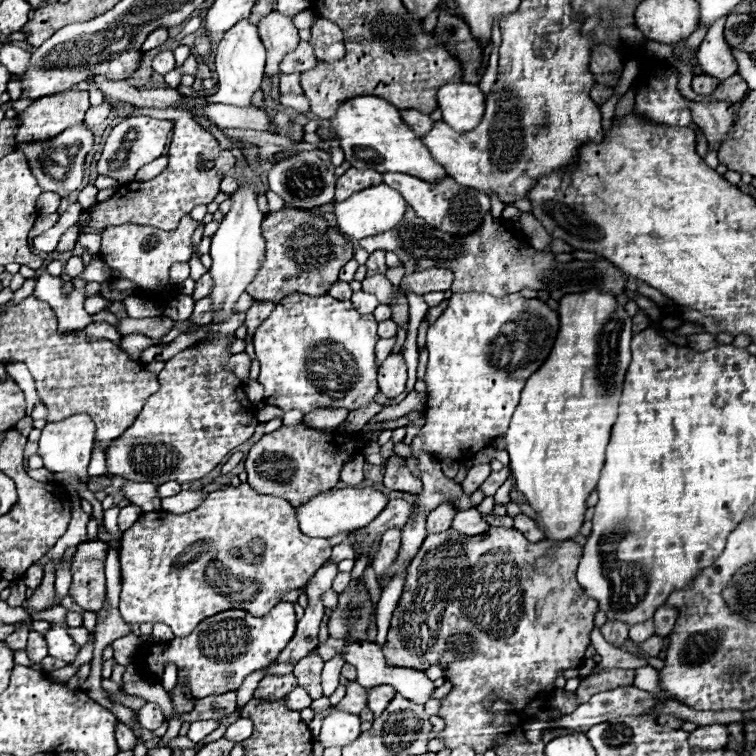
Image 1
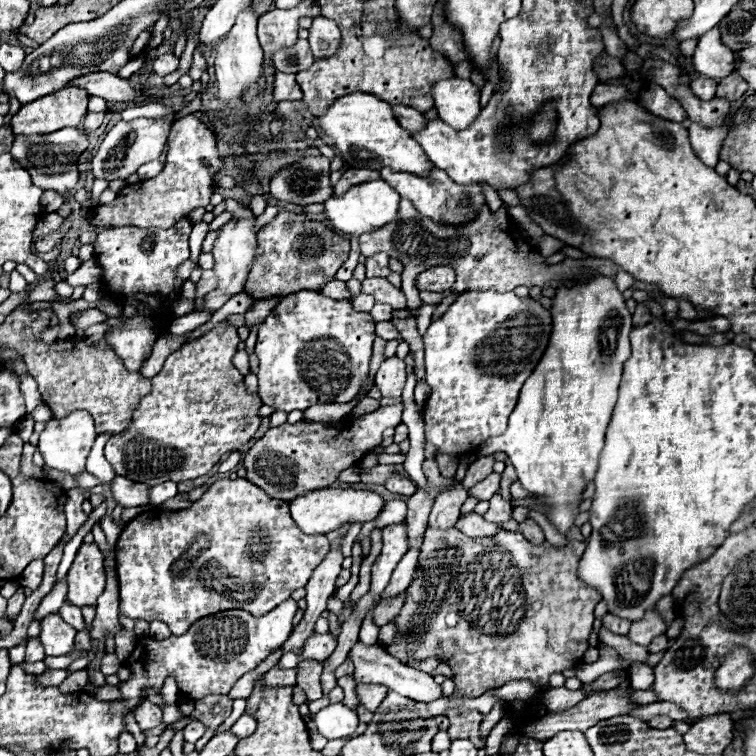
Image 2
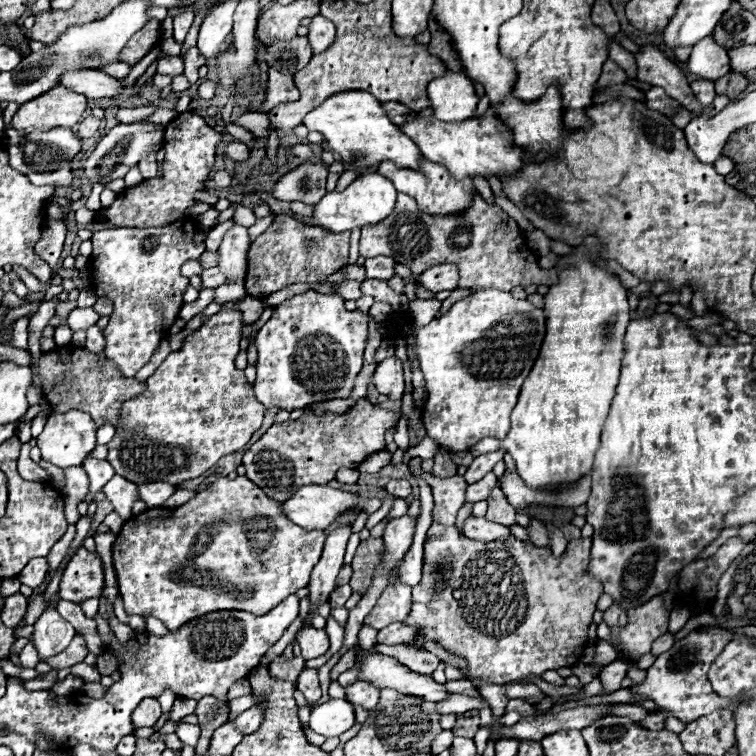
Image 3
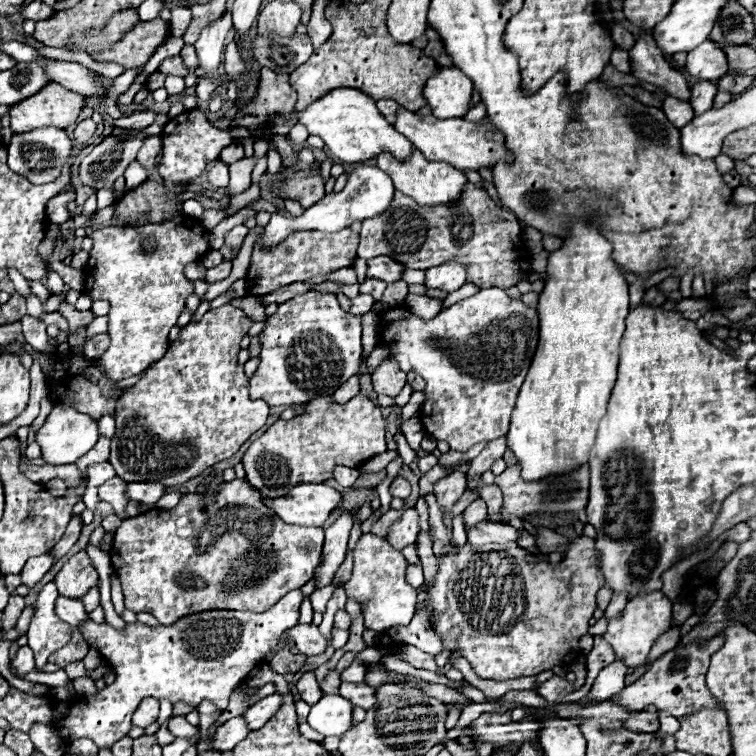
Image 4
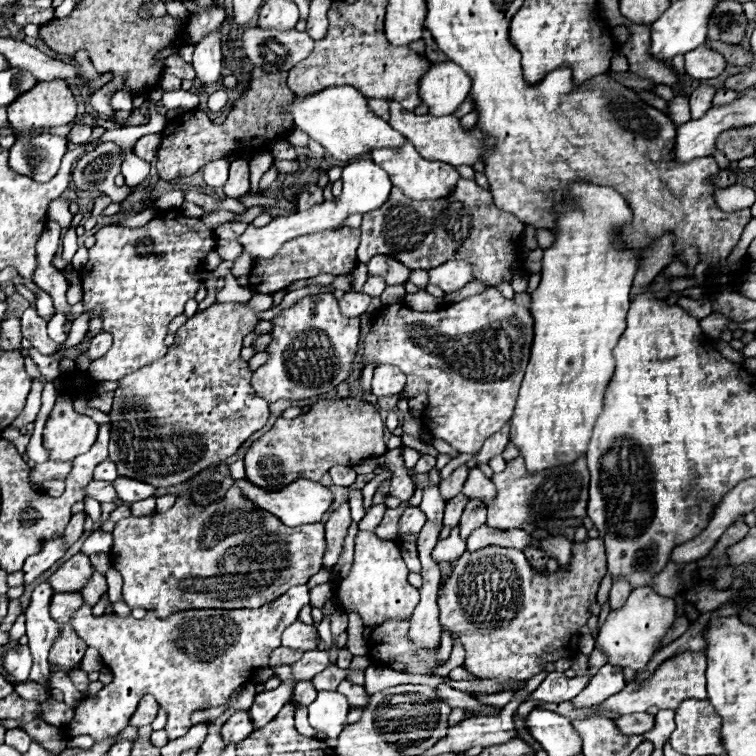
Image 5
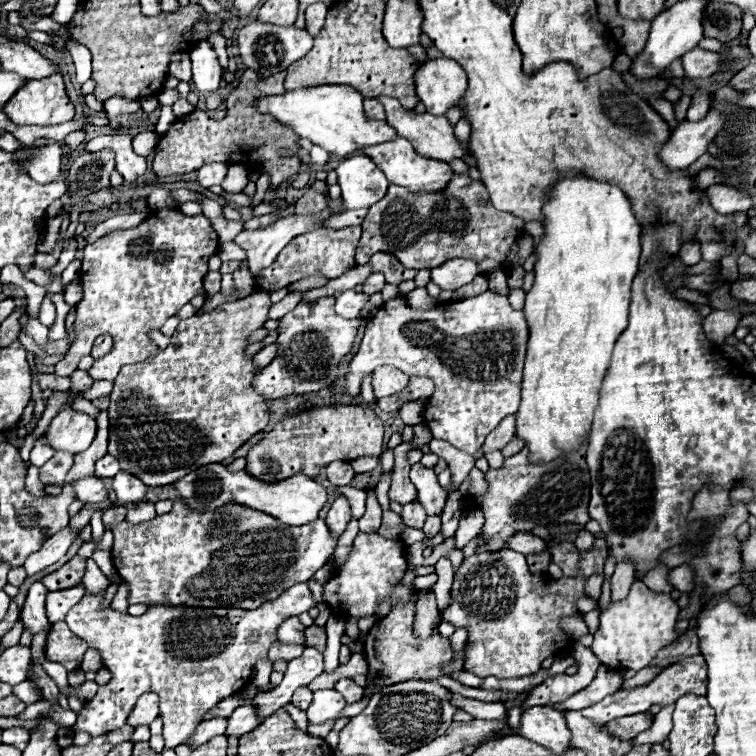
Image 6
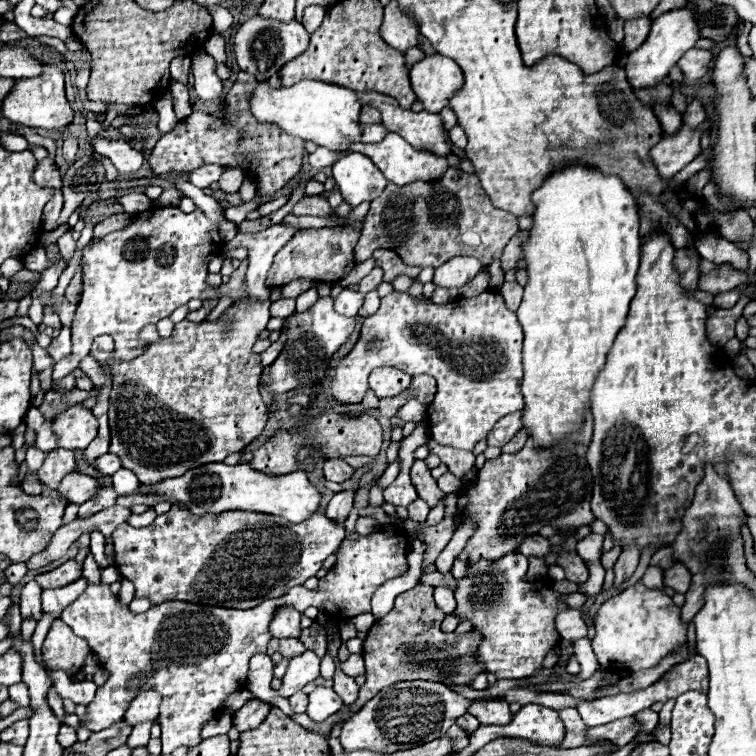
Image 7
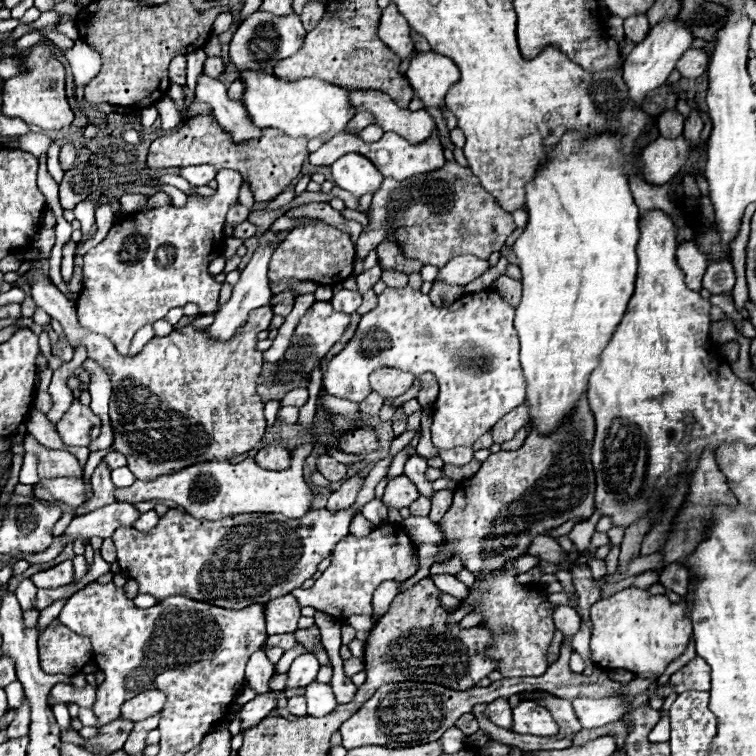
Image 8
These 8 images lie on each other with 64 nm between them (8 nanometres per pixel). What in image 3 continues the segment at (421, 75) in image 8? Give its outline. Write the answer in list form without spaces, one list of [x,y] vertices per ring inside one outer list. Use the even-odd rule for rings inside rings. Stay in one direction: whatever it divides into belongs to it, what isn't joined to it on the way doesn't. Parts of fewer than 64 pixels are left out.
[[[452,70],[428,84],[428,98],[432,102],[434,116],[448,122],[472,118],[478,104],[472,80],[466,74]]]

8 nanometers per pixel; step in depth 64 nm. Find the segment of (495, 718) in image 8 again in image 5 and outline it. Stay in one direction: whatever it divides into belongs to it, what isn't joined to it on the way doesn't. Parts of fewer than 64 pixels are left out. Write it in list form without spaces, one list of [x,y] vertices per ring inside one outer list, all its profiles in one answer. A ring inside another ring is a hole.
[[[446,684],[438,686],[438,694],[440,698],[444,698],[444,702],[448,702],[452,708],[466,708],[468,712],[474,712],[476,716],[496,716],[500,714],[500,708],[494,708],[494,706],[484,706],[480,704],[474,696],[466,694],[466,692],[460,692],[460,690],[454,690]]]

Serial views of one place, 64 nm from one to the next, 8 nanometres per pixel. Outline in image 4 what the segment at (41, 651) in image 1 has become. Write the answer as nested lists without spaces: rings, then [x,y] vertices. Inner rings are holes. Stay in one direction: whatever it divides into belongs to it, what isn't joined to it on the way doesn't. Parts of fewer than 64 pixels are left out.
[[[28,646],[18,648],[18,652],[16,652],[16,656],[12,658],[10,666],[12,666],[18,674],[28,674],[28,672],[32,672],[32,670],[34,670],[34,654],[32,654],[32,650],[30,650]]]

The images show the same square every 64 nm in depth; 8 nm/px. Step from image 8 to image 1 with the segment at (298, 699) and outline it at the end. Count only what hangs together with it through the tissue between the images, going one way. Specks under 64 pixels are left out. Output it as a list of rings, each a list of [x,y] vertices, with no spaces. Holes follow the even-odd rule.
[[[308,654],[294,666],[294,674],[298,684],[310,694],[312,700],[322,698],[322,686],[320,686],[320,672],[322,672],[324,660],[316,658],[316,654]]]

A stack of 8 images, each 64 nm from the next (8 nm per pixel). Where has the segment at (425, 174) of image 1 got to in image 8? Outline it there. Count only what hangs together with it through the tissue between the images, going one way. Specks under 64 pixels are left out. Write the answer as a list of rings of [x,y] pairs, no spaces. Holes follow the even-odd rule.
[[[238,70],[238,76],[244,82],[242,102],[252,122],[260,128],[280,128],[288,136],[326,136],[328,140],[344,132],[344,126],[354,116],[352,106],[348,106],[348,90],[340,86],[326,84],[316,78],[284,82],[274,74],[266,74],[260,70]],[[370,124],[366,126],[358,136],[360,138],[364,138],[364,142],[376,142],[376,138],[382,138],[382,130],[380,130],[380,126],[376,126],[376,124]]]

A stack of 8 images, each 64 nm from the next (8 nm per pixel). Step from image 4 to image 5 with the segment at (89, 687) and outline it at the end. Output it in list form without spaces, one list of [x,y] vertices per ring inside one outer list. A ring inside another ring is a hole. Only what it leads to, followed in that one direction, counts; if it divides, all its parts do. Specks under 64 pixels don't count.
[[[76,669],[69,673],[69,677],[79,692],[84,692],[90,683],[88,674],[81,669]]]

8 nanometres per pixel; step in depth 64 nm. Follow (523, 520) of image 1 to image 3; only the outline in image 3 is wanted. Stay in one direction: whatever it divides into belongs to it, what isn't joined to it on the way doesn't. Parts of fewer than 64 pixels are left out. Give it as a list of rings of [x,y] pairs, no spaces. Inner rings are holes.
[[[530,520],[528,538],[530,538],[530,542],[532,542],[534,546],[540,546],[540,548],[548,548],[548,546],[550,546],[548,530],[546,530],[546,526],[544,526],[540,520]]]

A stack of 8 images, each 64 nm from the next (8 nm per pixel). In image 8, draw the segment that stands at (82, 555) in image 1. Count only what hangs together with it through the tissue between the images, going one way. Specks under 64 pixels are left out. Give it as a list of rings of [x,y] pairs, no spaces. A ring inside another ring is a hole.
[[[66,560],[54,568],[48,568],[48,570],[42,570],[42,572],[36,572],[32,574],[32,582],[38,586],[38,588],[58,588],[58,586],[66,586],[70,584],[74,576],[74,568],[72,568],[72,560]]]

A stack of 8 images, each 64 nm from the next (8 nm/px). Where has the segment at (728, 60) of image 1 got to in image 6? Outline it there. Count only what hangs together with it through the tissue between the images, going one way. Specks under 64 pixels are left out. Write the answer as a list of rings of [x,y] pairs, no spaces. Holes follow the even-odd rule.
[[[694,48],[682,56],[686,78],[708,78],[720,70],[720,62],[720,54],[702,48]]]

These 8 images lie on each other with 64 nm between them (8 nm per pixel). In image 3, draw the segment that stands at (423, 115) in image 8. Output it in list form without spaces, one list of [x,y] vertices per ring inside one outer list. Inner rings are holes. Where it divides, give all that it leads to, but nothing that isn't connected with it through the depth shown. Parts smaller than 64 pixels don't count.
[[[488,108],[484,116],[464,122],[442,122],[434,116],[412,118],[408,116],[400,130],[410,136],[424,158],[430,162],[444,164],[456,178],[464,176],[514,176],[524,164],[524,152],[514,146],[510,130],[504,130],[504,124],[496,118],[494,110]]]

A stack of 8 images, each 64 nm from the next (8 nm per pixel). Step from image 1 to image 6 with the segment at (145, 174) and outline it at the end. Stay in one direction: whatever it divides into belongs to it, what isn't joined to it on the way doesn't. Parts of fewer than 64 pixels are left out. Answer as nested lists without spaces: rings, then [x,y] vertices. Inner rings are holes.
[[[140,132],[140,134],[132,140],[134,152],[140,154],[140,156],[150,156],[150,152],[154,150],[158,138],[160,138],[160,134],[156,134],[156,132]]]

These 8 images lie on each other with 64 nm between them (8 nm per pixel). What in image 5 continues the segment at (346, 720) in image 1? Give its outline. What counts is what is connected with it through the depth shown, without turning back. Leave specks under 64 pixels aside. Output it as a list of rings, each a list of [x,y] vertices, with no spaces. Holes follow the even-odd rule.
[[[320,690],[316,700],[308,706],[308,720],[312,728],[326,732],[328,738],[336,738],[344,728],[348,710],[348,700],[342,694]]]

